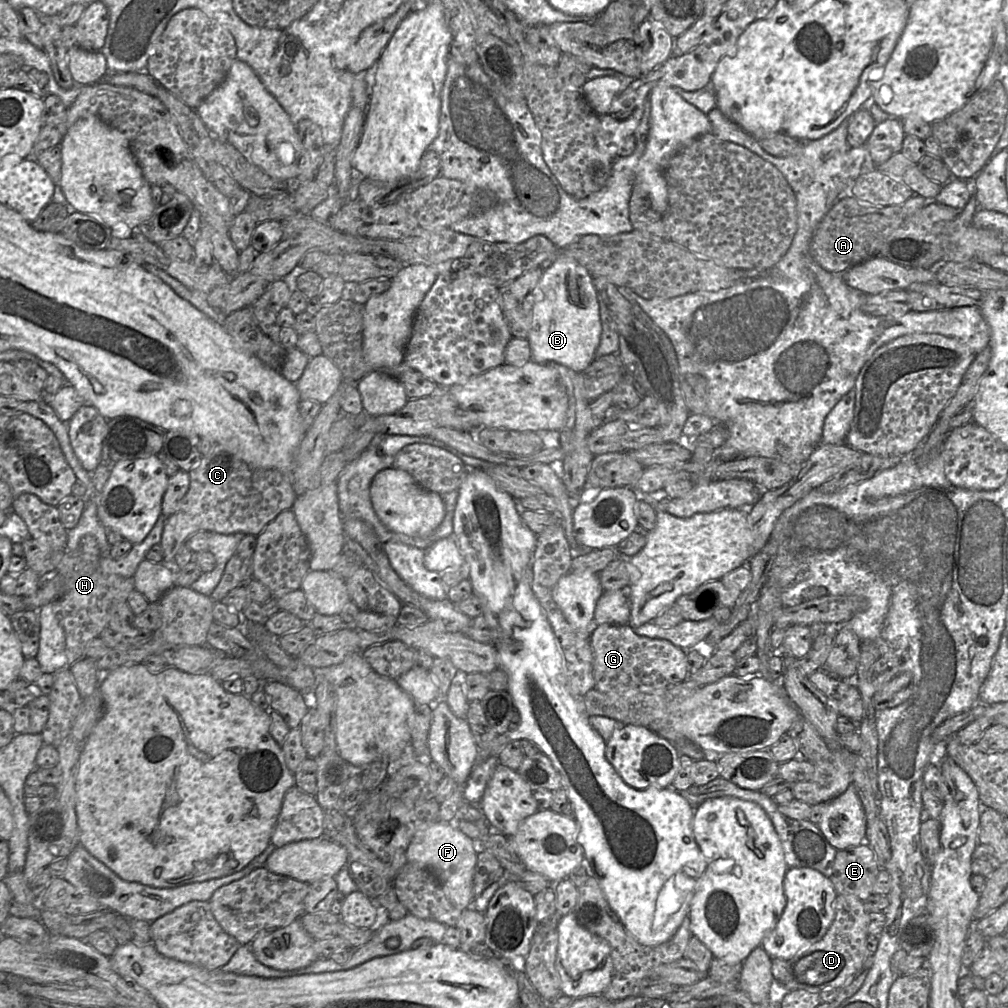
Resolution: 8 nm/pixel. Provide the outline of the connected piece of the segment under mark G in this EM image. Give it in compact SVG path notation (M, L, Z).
M626 625L593 626L590 634L595 689L603 693L652 693L688 678L687 652L668 640L639 636Z

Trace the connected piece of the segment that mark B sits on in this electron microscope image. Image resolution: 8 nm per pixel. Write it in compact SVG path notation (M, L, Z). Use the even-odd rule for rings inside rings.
M559 256L544 270L538 283L528 334L531 360L536 363L556 362L581 373L595 358L601 338L598 296L593 277L573 258Z

